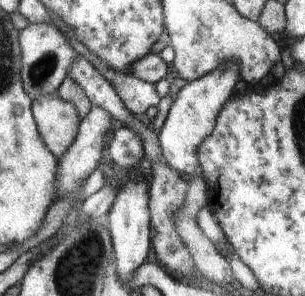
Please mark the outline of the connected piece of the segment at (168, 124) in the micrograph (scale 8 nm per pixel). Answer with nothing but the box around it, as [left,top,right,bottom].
[158,63,239,178]

